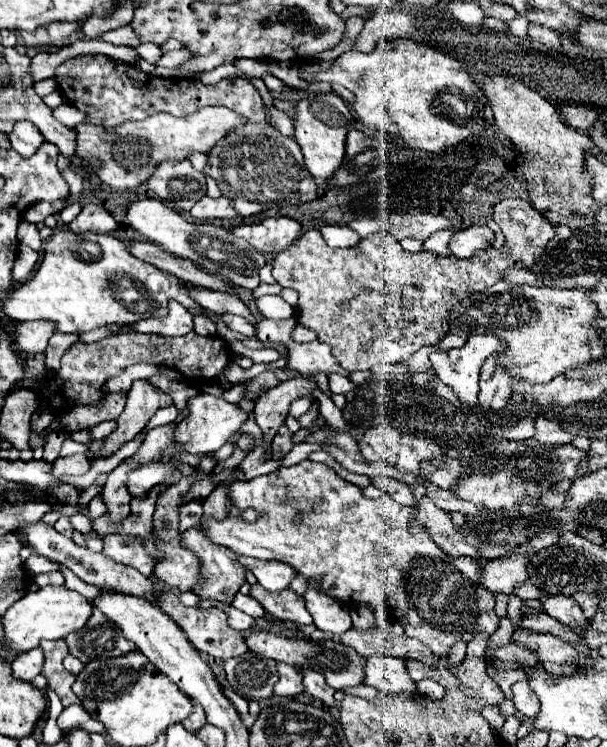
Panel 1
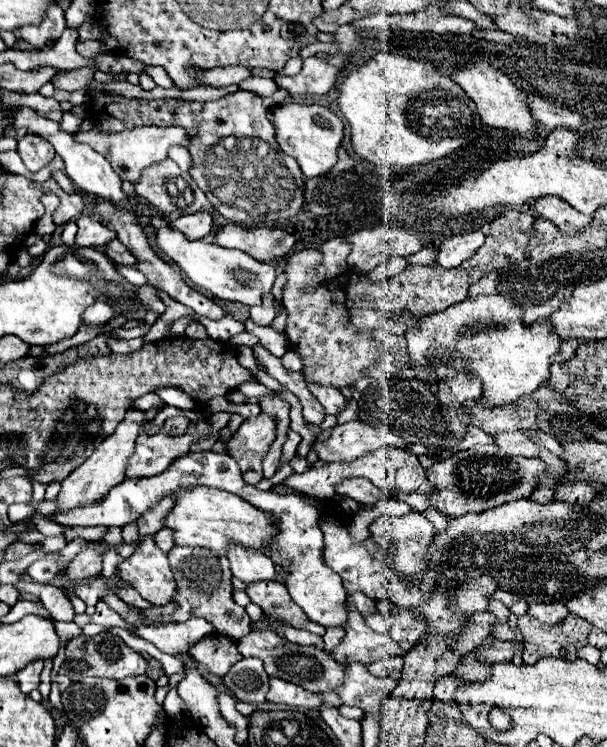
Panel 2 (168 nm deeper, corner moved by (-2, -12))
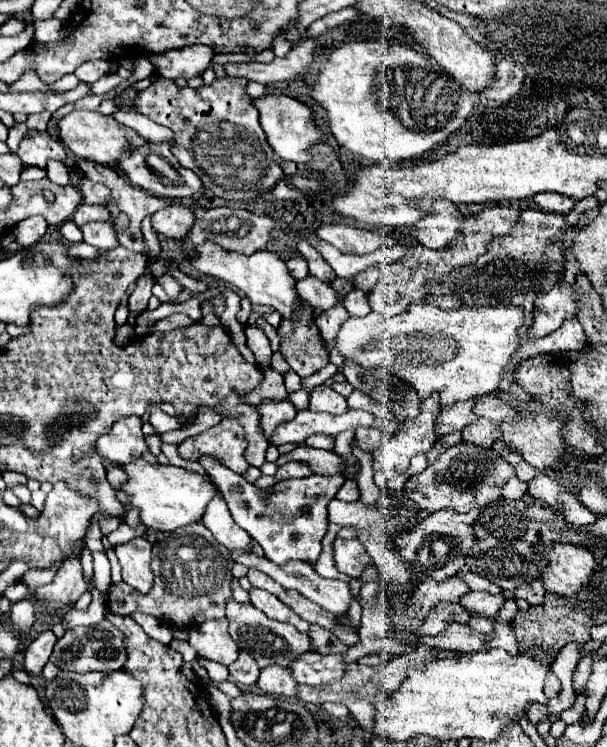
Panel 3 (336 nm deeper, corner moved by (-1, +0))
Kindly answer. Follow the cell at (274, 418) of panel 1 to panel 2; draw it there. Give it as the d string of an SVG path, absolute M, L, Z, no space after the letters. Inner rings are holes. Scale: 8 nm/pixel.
M269 414L247 418L235 436L227 442L227 454L233 456L247 484L257 484L263 478L263 456L275 440L275 420Z

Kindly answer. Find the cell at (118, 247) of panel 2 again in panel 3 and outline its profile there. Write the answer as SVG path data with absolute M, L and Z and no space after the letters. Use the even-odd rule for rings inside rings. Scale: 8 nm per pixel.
M102 222L102 224L84 224L80 228L84 232L84 242L102 250L112 250L116 246L120 246L120 242L116 240L116 230L112 228L110 222Z

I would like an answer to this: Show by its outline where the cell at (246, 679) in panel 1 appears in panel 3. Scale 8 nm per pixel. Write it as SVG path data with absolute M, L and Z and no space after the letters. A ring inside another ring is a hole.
M240 652L238 660L234 664L230 664L228 670L230 670L230 680L240 684L240 686L256 684L258 674L260 674L260 668L258 668L256 660L248 652Z

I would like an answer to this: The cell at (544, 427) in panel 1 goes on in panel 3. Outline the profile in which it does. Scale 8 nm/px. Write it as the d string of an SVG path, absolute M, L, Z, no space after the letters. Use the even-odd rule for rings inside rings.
M480 418L478 424L470 424L466 430L462 430L462 440L470 440L482 448L490 448L492 442L502 438L502 430L496 422L488 418Z

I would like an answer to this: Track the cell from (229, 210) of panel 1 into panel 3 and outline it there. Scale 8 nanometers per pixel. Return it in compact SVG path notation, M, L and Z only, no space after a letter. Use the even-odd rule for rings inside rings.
M172 204L172 206L158 210L152 216L152 226L158 234L178 240L190 232L190 228L194 226L194 220L196 220L196 216L190 208L180 206L180 204Z

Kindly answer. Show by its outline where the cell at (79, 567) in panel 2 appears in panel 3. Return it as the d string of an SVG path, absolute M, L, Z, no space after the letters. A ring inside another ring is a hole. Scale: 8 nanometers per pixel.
M68 558L66 562L62 562L54 582L48 586L40 586L34 596L40 610L60 612L66 606L72 606L84 592L86 582L80 558Z

